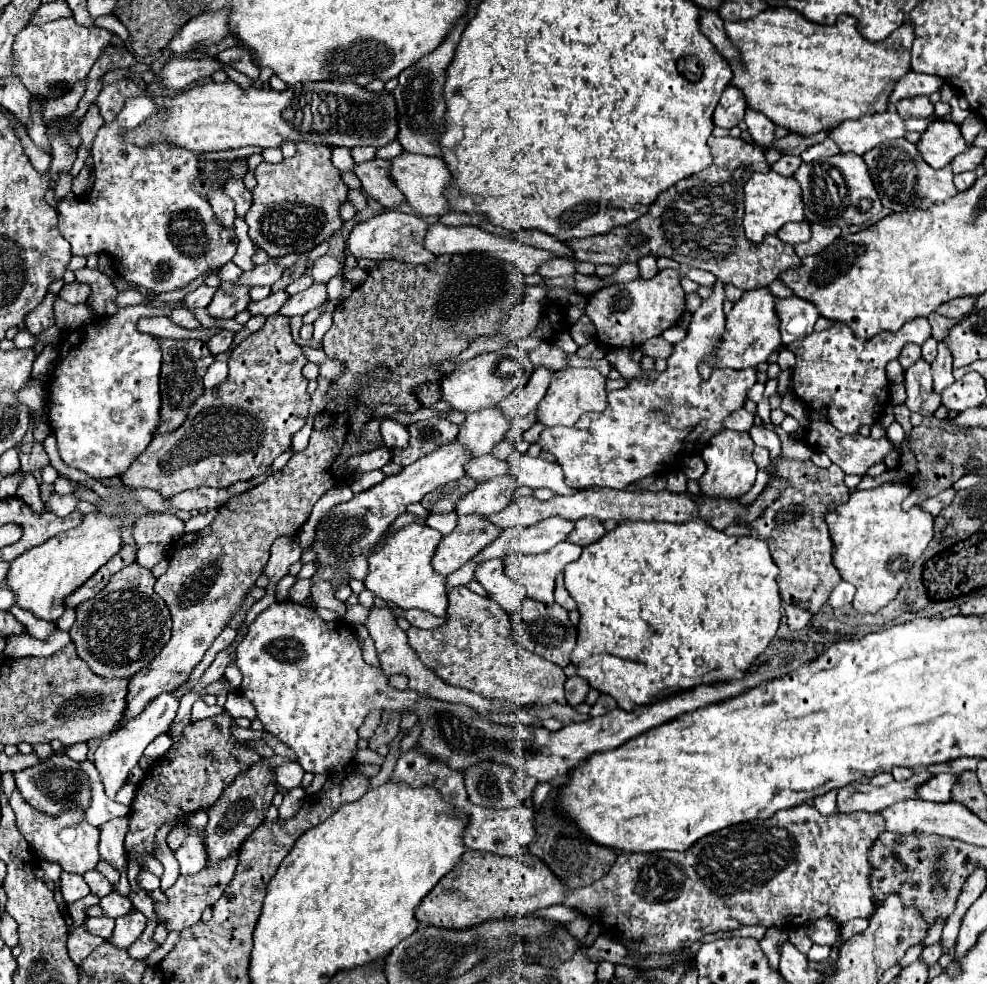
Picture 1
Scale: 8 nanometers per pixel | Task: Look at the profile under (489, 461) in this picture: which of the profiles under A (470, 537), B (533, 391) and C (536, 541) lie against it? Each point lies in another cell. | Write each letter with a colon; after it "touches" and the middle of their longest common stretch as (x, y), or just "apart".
A: apart
B: apart
C: apart

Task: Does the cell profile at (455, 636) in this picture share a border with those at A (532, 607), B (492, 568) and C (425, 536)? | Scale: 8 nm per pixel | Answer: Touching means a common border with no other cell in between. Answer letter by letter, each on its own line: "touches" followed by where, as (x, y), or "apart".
A: touches (530, 649)
B: touches (498, 604)
C: touches (447, 602)

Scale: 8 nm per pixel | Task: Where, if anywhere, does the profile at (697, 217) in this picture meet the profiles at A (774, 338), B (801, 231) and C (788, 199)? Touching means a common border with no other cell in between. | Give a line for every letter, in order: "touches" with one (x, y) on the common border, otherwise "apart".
A: touches (755, 287)
B: touches (783, 240)
C: touches (744, 210)

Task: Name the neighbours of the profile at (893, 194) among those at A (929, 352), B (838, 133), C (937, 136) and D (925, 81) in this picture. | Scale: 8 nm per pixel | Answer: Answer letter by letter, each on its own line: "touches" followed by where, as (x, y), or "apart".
A: apart
B: touches (882, 143)
C: touches (926, 161)
D: apart

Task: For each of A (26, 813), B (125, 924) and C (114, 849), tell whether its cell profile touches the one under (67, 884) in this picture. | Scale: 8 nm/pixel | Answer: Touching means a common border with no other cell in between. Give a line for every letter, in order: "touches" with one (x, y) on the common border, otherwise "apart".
A: touches (72, 872)
B: apart
C: apart

